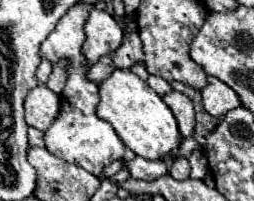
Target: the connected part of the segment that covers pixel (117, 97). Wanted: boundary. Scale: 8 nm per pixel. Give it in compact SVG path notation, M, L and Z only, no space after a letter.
M114 69L108 79L98 83L100 103L96 107L96 115L108 121L120 141L132 149L136 155L146 159L164 159L170 151L174 151L180 143L180 133L176 119L170 107L130 69Z

